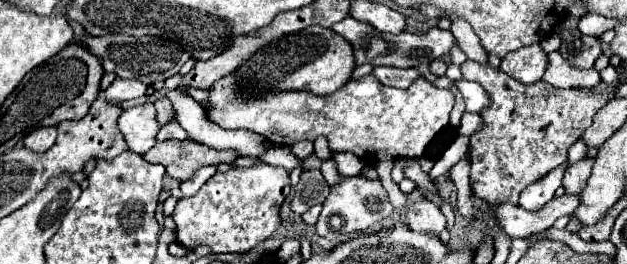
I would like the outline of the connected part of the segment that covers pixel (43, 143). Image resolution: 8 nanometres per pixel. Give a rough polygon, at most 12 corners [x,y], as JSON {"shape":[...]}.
{"shape":[[42,127],[24,139],[24,145],[44,153],[56,141],[56,127]]}

